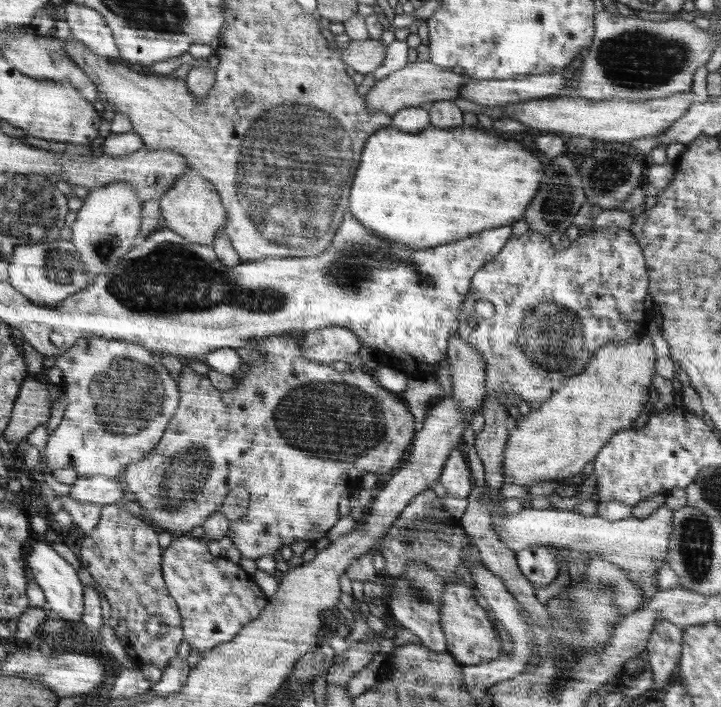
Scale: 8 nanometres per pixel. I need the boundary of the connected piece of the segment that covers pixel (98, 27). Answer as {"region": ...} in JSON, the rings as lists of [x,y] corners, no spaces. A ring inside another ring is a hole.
{"region":[[[64,1],[61,5],[63,9],[60,16],[69,24],[73,38],[85,43],[94,54],[117,60],[120,56],[119,47],[113,37],[113,29],[105,22],[105,17],[102,14],[94,10],[93,7],[78,3]]]}

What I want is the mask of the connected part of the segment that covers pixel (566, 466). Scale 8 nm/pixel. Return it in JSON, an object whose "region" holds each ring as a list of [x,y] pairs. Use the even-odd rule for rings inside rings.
{"region":[[[648,335],[633,338],[628,344],[610,344],[598,349],[580,374],[570,377],[548,400],[537,404],[536,409],[522,416],[518,422],[510,424],[509,437],[504,448],[503,482],[520,484],[527,488],[530,484],[578,474],[586,466],[586,462],[596,459],[616,434],[630,428],[640,416],[642,406],[648,402],[648,388],[653,381],[654,364],[657,364],[656,354]]]}

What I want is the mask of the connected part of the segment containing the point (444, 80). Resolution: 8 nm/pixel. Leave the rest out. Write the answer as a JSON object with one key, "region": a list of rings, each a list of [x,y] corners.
{"region":[[[430,61],[413,63],[377,80],[366,94],[369,110],[381,110],[384,114],[396,114],[406,107],[423,107],[438,101],[452,101],[460,94],[461,86],[473,79],[457,69],[448,69]]]}

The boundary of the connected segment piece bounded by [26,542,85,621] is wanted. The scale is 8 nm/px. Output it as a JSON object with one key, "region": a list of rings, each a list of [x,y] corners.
{"region":[[[34,543],[26,557],[27,565],[30,566],[34,579],[38,586],[45,591],[45,607],[49,607],[53,616],[64,621],[80,621],[84,617],[85,606],[82,606],[82,582],[76,576],[76,570],[58,556],[48,544]]]}

